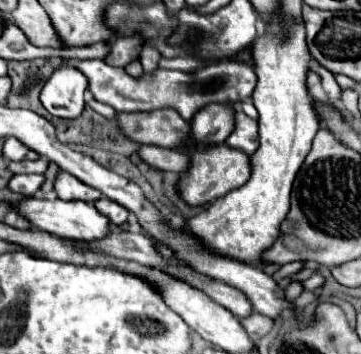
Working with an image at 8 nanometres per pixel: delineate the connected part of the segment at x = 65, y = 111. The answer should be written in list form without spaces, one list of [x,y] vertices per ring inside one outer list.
[[[59,67],[51,73],[41,89],[41,105],[55,117],[75,119],[85,107],[85,75],[75,67]]]

